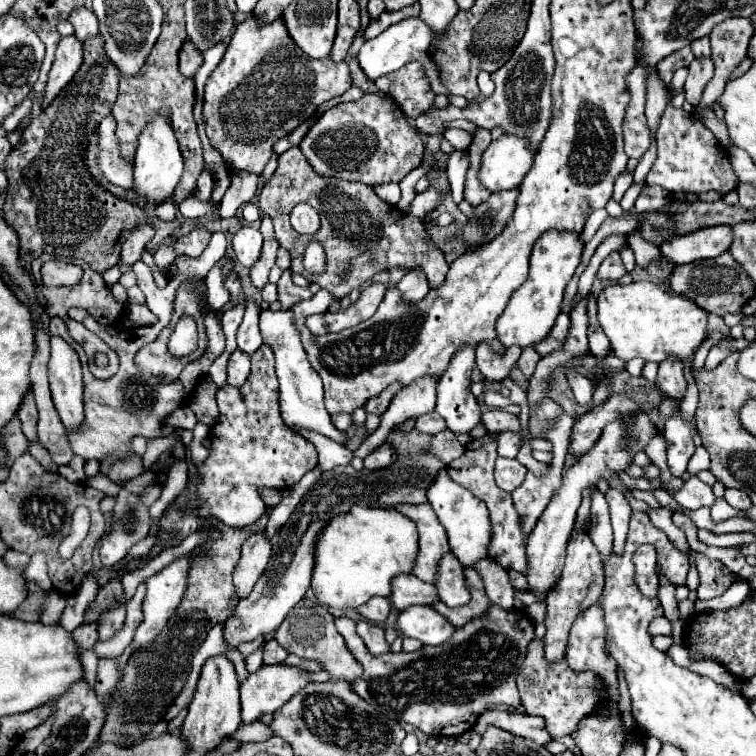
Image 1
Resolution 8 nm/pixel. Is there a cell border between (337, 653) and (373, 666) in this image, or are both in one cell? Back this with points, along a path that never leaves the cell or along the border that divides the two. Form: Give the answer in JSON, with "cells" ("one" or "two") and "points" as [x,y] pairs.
{"cells":"two","points":[[335,618],[338,633],[342,635],[343,640],[346,642],[346,647],[354,655],[355,660],[363,667],[362,677],[352,687]]}

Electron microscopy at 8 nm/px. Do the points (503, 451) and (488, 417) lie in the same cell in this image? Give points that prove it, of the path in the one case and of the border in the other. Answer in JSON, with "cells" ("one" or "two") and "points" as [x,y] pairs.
{"cells":"two","points":[[500,433],[502,431],[516,432],[520,435],[520,440],[523,441]]}

